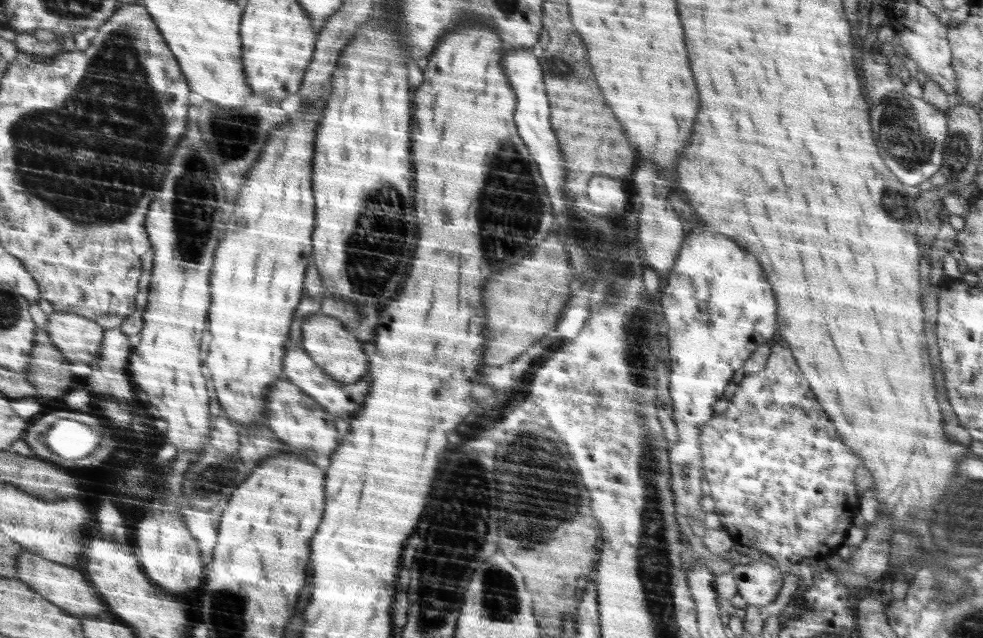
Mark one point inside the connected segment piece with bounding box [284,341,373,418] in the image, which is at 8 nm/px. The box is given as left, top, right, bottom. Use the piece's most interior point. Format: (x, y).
(342, 400)

